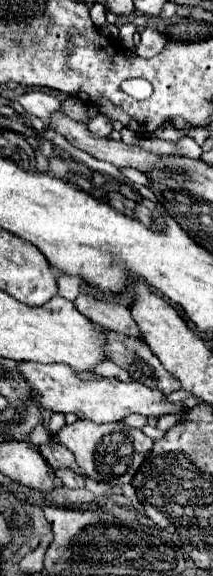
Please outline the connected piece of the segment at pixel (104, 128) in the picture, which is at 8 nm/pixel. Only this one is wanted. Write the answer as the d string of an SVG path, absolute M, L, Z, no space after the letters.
M107 116L91 118L91 120L87 122L87 128L89 128L89 132L93 132L95 136L101 136L101 138L107 138L107 136L109 136L109 132L113 130L111 120L109 120Z

